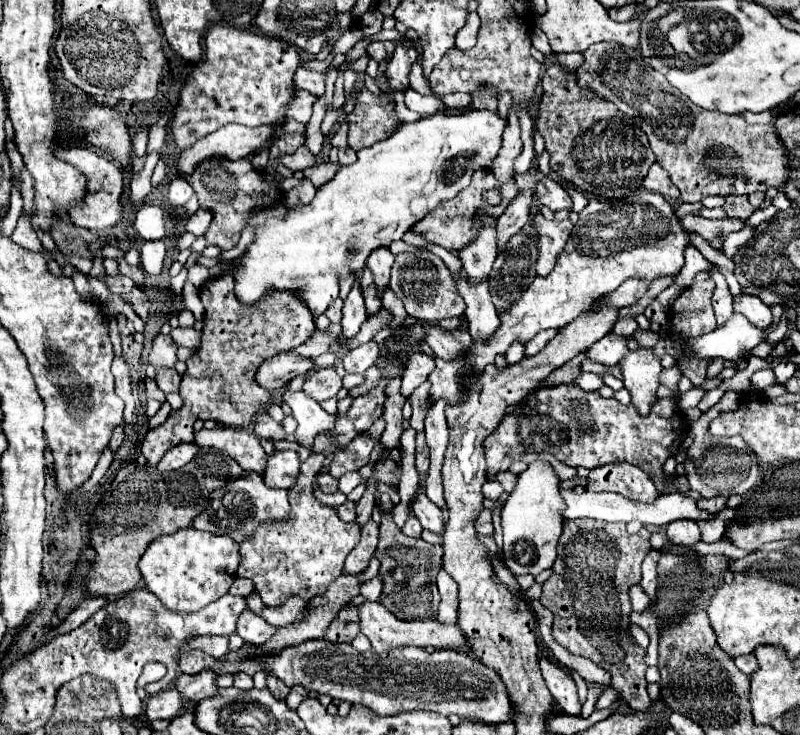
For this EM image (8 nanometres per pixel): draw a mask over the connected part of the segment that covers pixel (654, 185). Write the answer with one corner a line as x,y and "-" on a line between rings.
659,164
651,166
651,170
647,172
647,176
643,180
643,188
649,190
649,192
661,194
667,200
677,200
679,198
679,190
675,188
675,184
669,180
667,172

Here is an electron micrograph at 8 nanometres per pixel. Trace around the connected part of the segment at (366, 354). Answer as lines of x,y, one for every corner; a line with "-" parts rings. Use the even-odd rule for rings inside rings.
367,342
355,350
349,350
345,356
343,356
343,368
347,374
361,374
365,372
369,366
375,364
375,358
379,354
379,346
377,342

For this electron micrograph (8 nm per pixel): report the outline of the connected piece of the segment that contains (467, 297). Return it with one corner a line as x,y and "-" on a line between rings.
463,274
461,278
459,276
453,278
459,284
459,294
467,304
465,318
469,320
469,334
473,336
475,342
487,342
501,326
501,320
495,314
495,306
487,290
487,282
479,286
467,286
467,274

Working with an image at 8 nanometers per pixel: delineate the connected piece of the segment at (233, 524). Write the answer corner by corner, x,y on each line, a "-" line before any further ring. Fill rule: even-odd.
243,472
241,478
225,484
223,488
215,490
209,496
209,504
203,508
203,512
193,520
193,528
215,532
221,536
231,536
235,542
243,542
251,538
253,530
265,522
277,522
287,518
291,512
287,490
283,488
269,488
261,474

